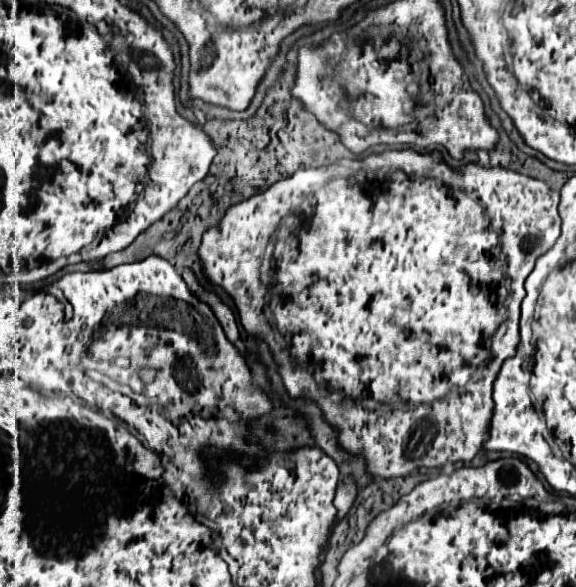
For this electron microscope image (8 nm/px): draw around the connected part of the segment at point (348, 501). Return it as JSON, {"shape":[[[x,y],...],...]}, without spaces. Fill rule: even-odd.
{"shape":[[[352,481],[338,487],[336,499],[334,499],[334,505],[336,505],[336,509],[338,509],[338,519],[342,519],[342,517],[348,513],[348,509],[350,509],[352,503],[354,503],[354,499],[356,499],[356,485],[354,485]]]}

